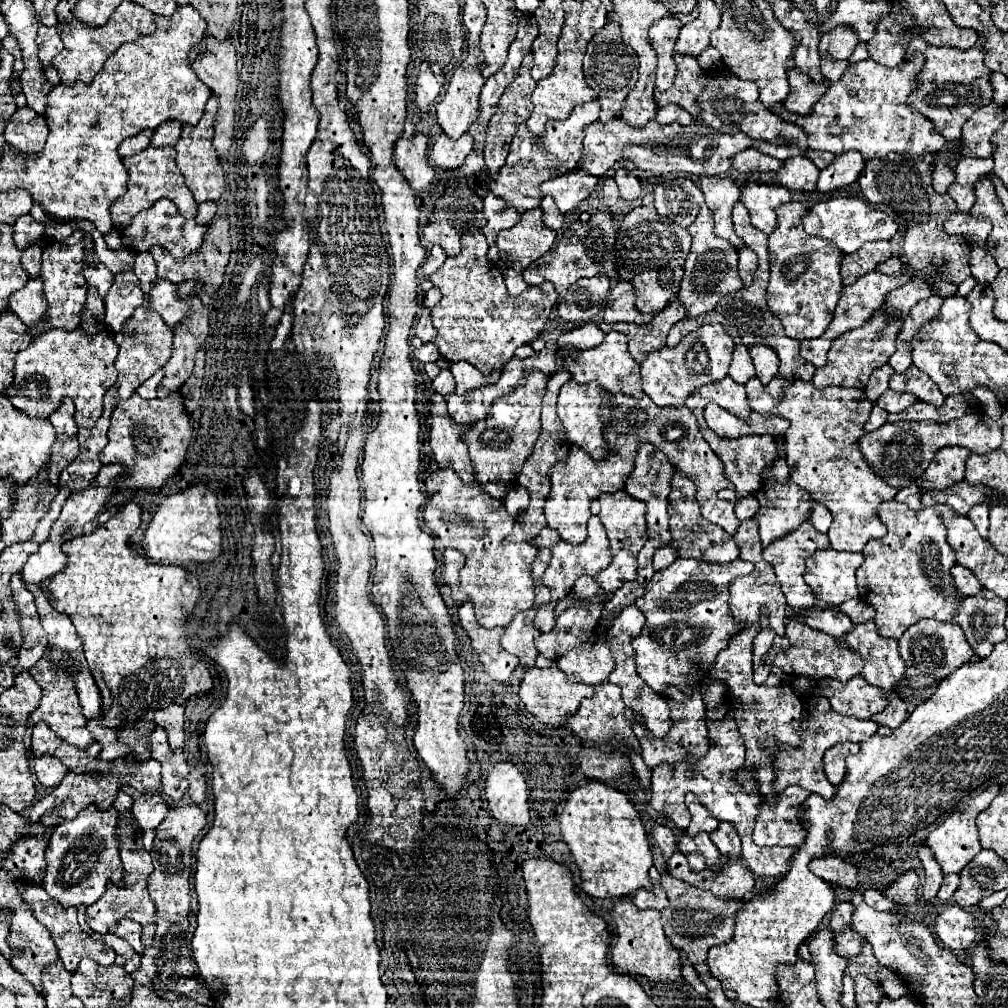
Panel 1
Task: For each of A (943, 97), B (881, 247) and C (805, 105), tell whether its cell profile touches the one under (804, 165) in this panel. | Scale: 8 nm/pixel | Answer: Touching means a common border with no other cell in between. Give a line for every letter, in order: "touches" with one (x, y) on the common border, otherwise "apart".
A: apart
B: apart
C: apart

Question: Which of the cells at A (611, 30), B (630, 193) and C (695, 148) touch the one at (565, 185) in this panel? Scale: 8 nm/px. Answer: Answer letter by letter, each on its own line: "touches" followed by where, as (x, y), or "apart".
A: apart
B: apart
C: touches (588, 172)

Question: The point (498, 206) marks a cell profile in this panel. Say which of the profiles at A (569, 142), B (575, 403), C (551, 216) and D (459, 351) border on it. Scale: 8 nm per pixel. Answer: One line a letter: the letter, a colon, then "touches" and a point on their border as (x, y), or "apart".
A: touches (507, 202)
B: apart
C: apart
D: touches (485, 237)

